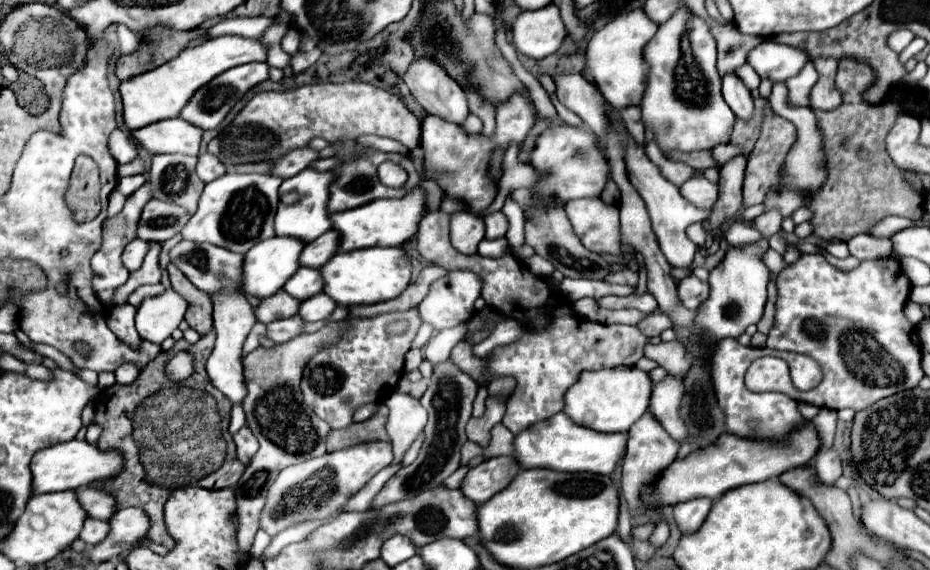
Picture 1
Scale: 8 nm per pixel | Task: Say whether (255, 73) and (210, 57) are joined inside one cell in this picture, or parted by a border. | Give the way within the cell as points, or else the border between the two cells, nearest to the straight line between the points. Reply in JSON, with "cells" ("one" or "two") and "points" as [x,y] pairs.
{"cells":"two","points":[[185,106],[199,88],[206,86],[210,81],[214,81],[216,77],[219,77],[219,74],[243,64],[266,62]]}

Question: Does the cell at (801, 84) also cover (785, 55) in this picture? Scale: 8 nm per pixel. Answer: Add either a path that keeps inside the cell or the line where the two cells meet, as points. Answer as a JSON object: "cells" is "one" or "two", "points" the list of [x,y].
{"cells":"two","points":[[786,81],[789,78],[796,76],[803,69],[803,66],[807,62],[811,61]]}

